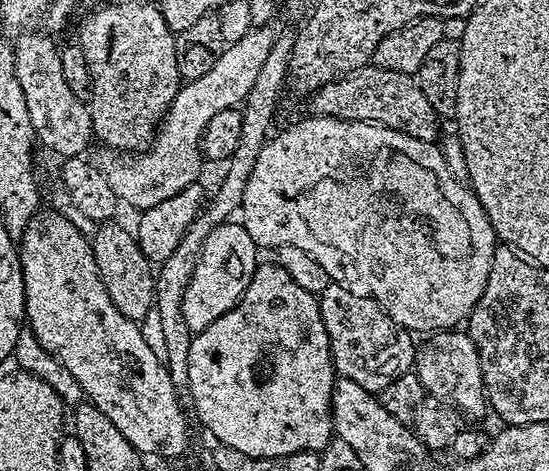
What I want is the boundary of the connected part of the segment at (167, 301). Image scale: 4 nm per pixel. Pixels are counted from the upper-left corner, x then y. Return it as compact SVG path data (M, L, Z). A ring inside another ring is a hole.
M290 31L280 33L273 39L270 52L266 56L266 61L262 62L262 67L258 70L257 80L250 88L250 94L241 107L243 114L241 137L238 140L238 147L234 154L229 157L225 165L226 172L222 182L212 199L205 203L194 222L187 227L186 234L183 235L182 242L178 244L177 250L164 262L159 265L156 272L156 286L154 307L158 309L163 323L163 333L165 335L164 353L162 358L167 366L171 381L177 391L184 392L189 384L189 352L192 345L193 331L186 325L186 318L182 313L182 298L185 296L186 286L193 276L194 268L197 265L197 258L201 254L201 248L205 244L210 232L220 224L227 223L236 214L241 206L242 196L245 194L246 184L249 182L250 174L254 170L258 155L261 154L262 146L267 143L270 131L268 128L272 124L276 106L278 104L278 94L287 81L289 56L293 50L295 35Z

